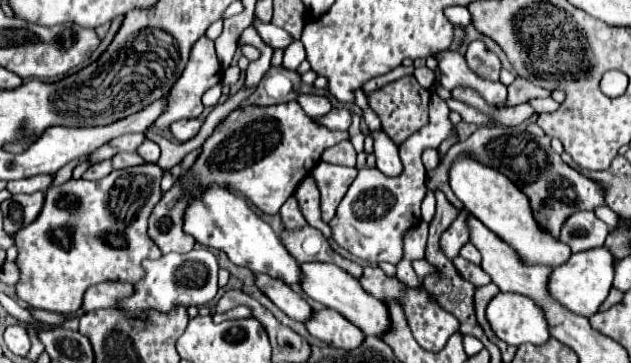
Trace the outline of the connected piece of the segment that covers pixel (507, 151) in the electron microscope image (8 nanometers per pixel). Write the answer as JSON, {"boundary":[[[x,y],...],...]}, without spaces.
{"boundary":[[[492,125],[492,127],[480,127],[464,143],[452,145],[448,149],[446,157],[442,157],[442,163],[434,171],[428,173],[428,189],[430,191],[440,189],[456,209],[462,209],[464,205],[450,191],[448,169],[450,169],[454,157],[460,157],[460,155],[478,157],[478,161],[498,169],[512,183],[516,183],[526,193],[526,197],[530,197],[530,205],[534,209],[534,217],[538,217],[538,223],[546,225],[546,229],[550,229],[550,233],[556,233],[554,237],[558,237],[558,233],[562,229],[562,221],[566,221],[566,217],[570,217],[570,213],[594,211],[596,207],[606,205],[606,193],[602,193],[602,185],[598,185],[590,177],[586,177],[580,171],[566,165],[562,161],[562,157],[550,149],[548,135],[534,137],[532,133],[524,131],[524,125],[520,125],[520,127]]]}

